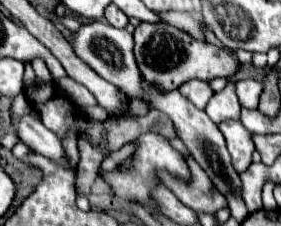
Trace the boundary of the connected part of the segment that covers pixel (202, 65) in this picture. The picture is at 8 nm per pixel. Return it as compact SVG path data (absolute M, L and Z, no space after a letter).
M142 22L134 30L134 56L142 74L142 86L146 90L156 88L158 92L170 92L188 80L214 80L218 76L230 78L238 70L238 60L232 52L226 52L214 44L192 40L186 32L172 24L148 24Z

